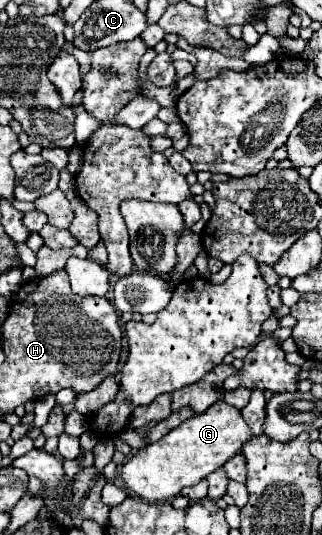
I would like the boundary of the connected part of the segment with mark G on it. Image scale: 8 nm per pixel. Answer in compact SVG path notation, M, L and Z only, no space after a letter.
M223 400L211 404L203 414L195 414L165 434L159 442L147 444L119 468L123 486L145 502L169 502L185 486L193 486L213 470L221 468L253 436L241 412Z

